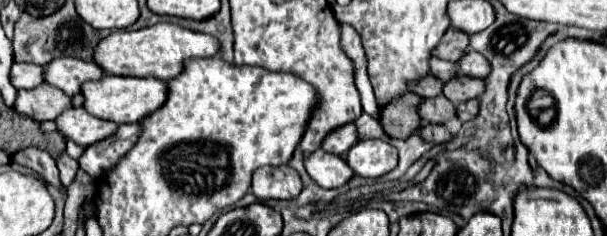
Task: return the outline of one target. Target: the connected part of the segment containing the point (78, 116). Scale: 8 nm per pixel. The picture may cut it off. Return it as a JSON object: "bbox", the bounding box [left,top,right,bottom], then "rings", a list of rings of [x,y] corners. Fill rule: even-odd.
{"bbox":[55,108,117,146],"rings":[[[69,108],[63,114],[59,114],[55,118],[57,130],[73,140],[79,146],[91,146],[103,138],[107,138],[109,134],[115,132],[117,124],[115,122],[107,122],[107,120],[99,120],[91,114],[87,114],[87,110],[83,108]]]}

